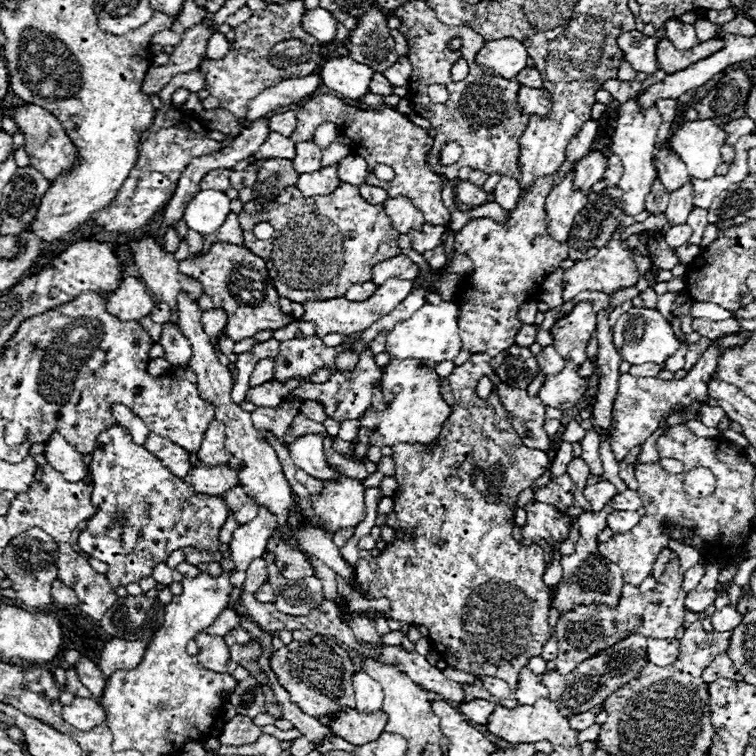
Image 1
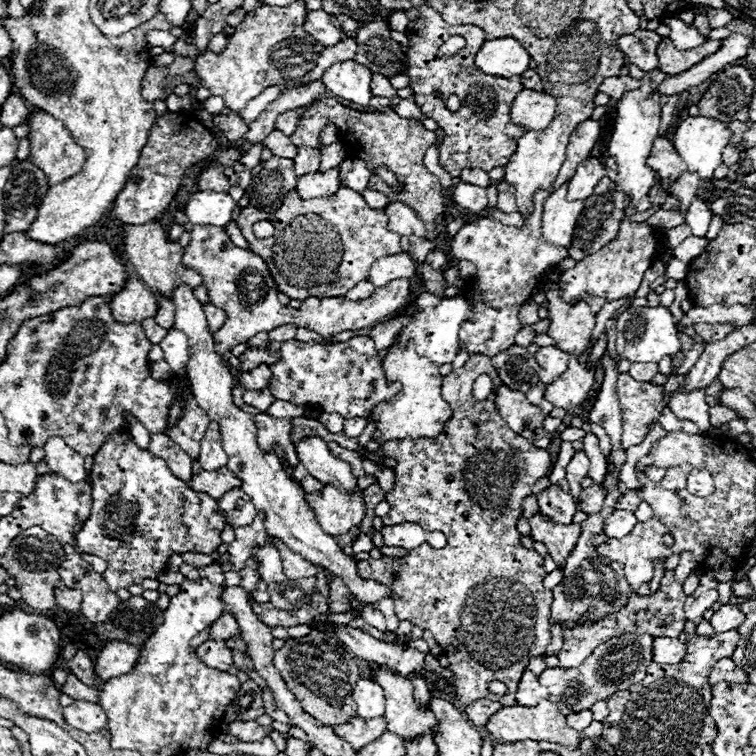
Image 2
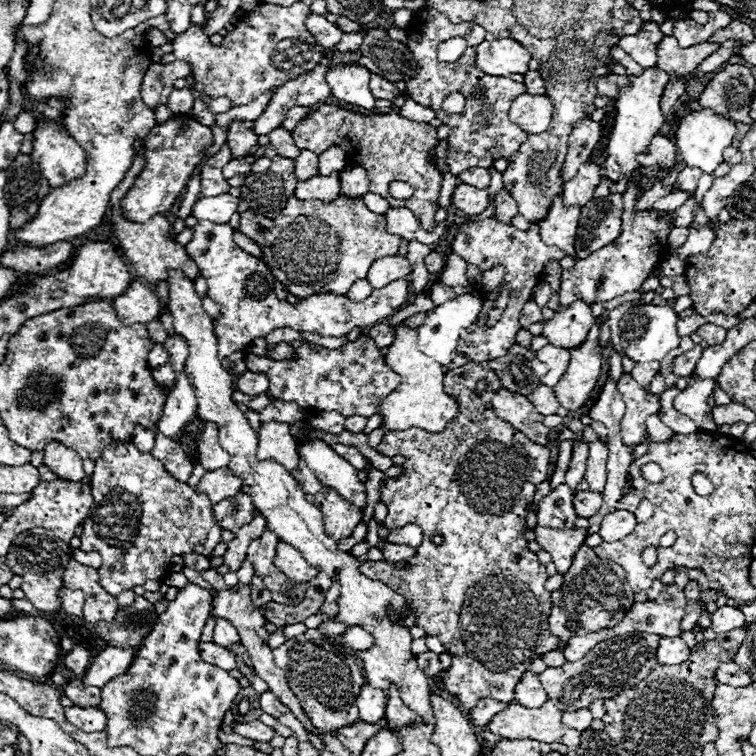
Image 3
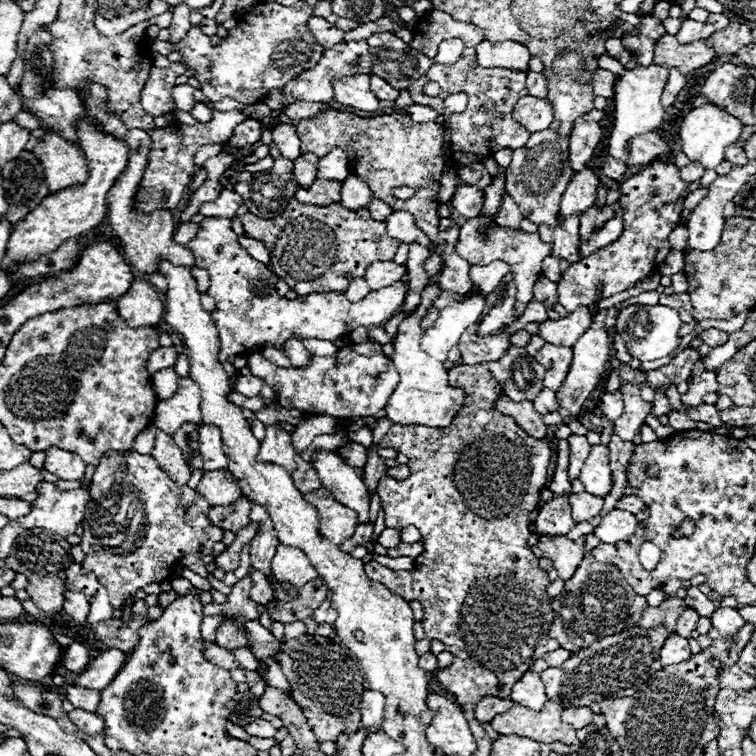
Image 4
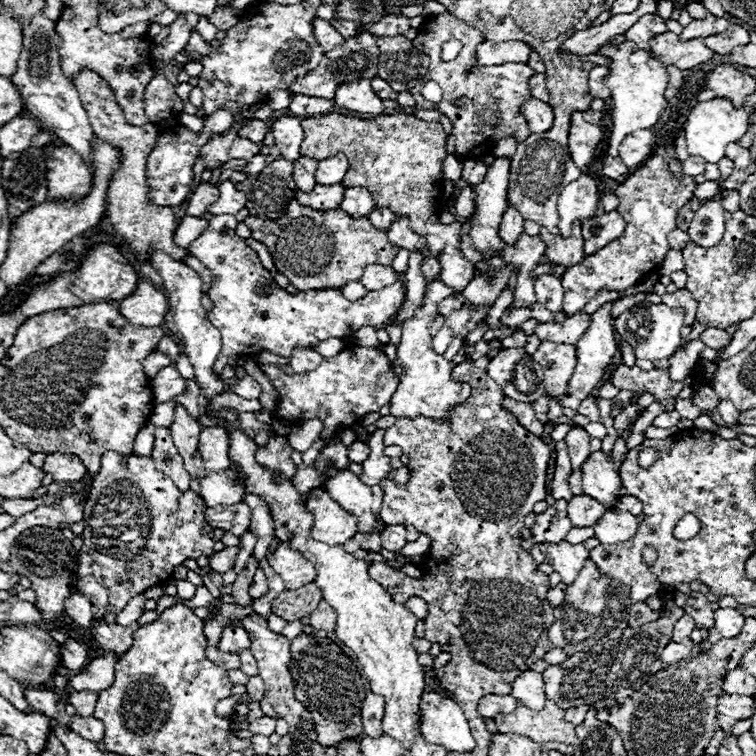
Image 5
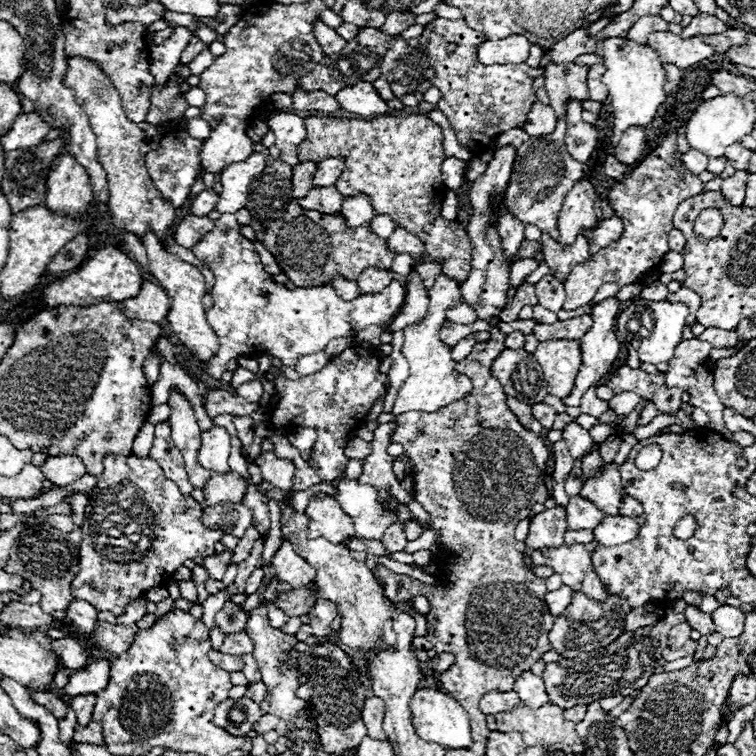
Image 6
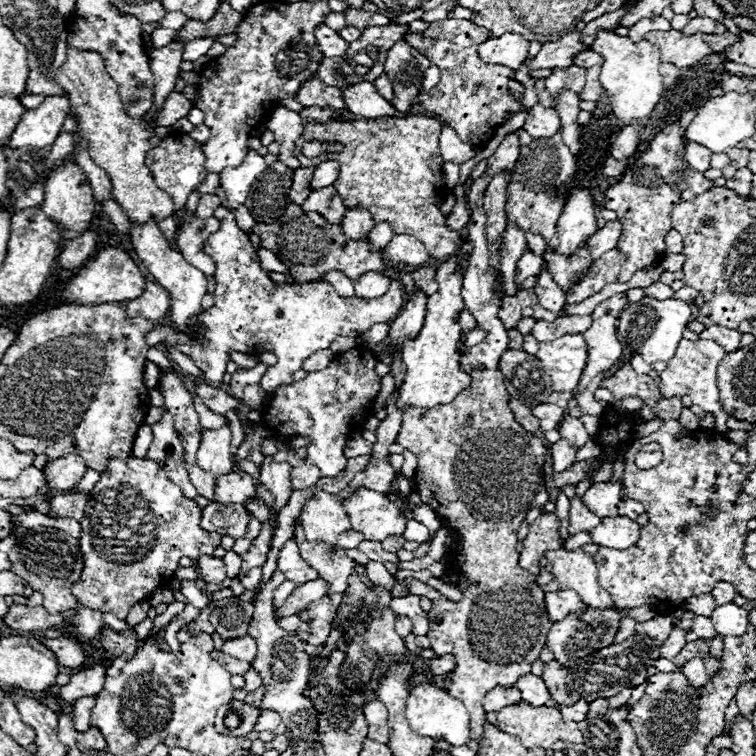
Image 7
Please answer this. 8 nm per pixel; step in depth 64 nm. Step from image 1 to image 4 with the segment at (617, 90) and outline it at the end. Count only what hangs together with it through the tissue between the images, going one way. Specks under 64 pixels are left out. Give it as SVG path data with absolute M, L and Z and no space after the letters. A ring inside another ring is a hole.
M598 68L598 70L592 74L592 78L590 78L594 96L612 98L612 94L614 94L614 90L612 90L612 80L614 80L614 78L616 78L616 74L612 74L610 70Z

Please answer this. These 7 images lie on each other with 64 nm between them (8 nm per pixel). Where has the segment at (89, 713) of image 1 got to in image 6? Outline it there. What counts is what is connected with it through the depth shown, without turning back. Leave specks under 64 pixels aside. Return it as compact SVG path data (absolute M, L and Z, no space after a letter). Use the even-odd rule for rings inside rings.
M90 722L90 726L86 726L86 728L76 726L74 740L76 742L88 742L88 744L94 744L94 746L104 746L102 726L98 726L98 722Z

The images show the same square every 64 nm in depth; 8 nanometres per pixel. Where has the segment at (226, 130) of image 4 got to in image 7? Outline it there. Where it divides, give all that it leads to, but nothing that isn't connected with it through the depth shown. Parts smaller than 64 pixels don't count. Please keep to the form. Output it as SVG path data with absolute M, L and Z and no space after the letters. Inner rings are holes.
M174 134L162 140L156 148L152 148L146 154L146 166L152 170L152 176L156 180L156 186L168 192L168 196L174 202L174 210L182 210L186 206L188 196L204 182L206 178L206 168L204 168L206 158L202 156L202 148L196 140L192 140L188 134Z

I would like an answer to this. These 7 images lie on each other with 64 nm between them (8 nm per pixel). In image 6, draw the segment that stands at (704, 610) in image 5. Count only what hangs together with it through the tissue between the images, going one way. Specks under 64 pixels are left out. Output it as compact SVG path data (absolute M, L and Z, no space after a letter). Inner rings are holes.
M686 606L684 614L686 614L692 630L698 630L702 636L710 636L714 632L714 622L712 622L710 614L704 614L704 612L696 610L694 606Z

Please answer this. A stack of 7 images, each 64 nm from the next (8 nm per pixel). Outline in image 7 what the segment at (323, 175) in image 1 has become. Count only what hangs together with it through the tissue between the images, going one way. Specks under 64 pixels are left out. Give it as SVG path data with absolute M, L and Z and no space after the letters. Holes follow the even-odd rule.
M330 186L326 190L312 190L306 202L302 204L304 212L318 212L322 218L326 218L330 224L342 224L340 214L344 218L346 206L342 198L338 198L336 190Z

